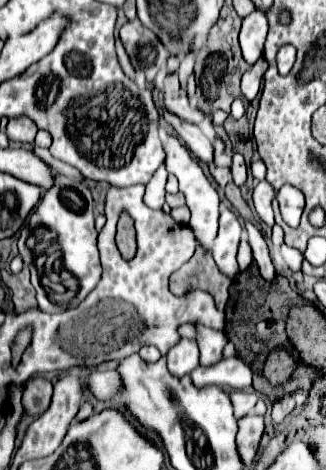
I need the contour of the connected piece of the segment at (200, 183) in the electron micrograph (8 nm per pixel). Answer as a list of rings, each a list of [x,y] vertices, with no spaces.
[[[167,136],[165,140],[165,168],[169,174],[173,174],[177,180],[179,180],[179,190],[185,194],[185,202],[187,202],[187,208],[191,210],[191,220],[189,220],[189,226],[191,230],[195,232],[195,240],[197,244],[211,252],[213,248],[213,240],[217,236],[217,220],[219,220],[219,194],[217,190],[211,186],[211,182],[207,180],[207,176],[203,174],[199,162],[193,158],[193,154],[181,144],[181,140],[177,136]]]

